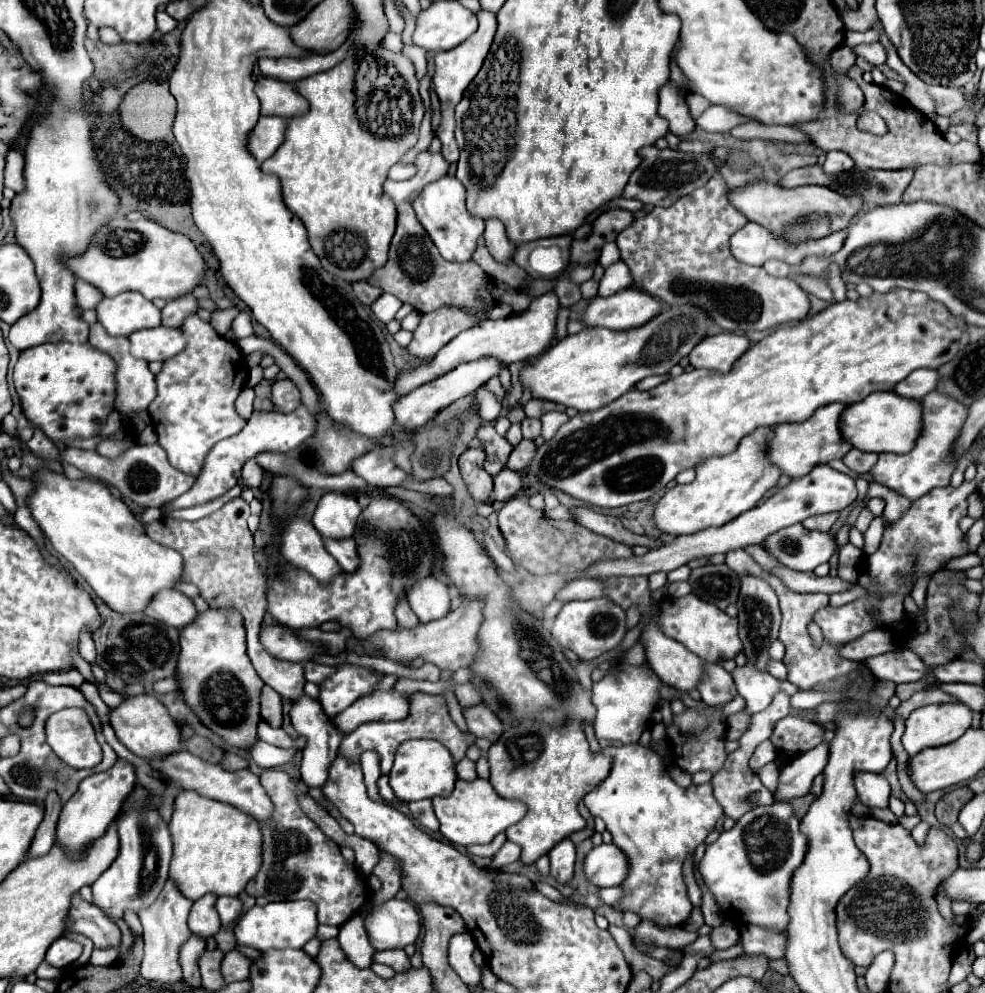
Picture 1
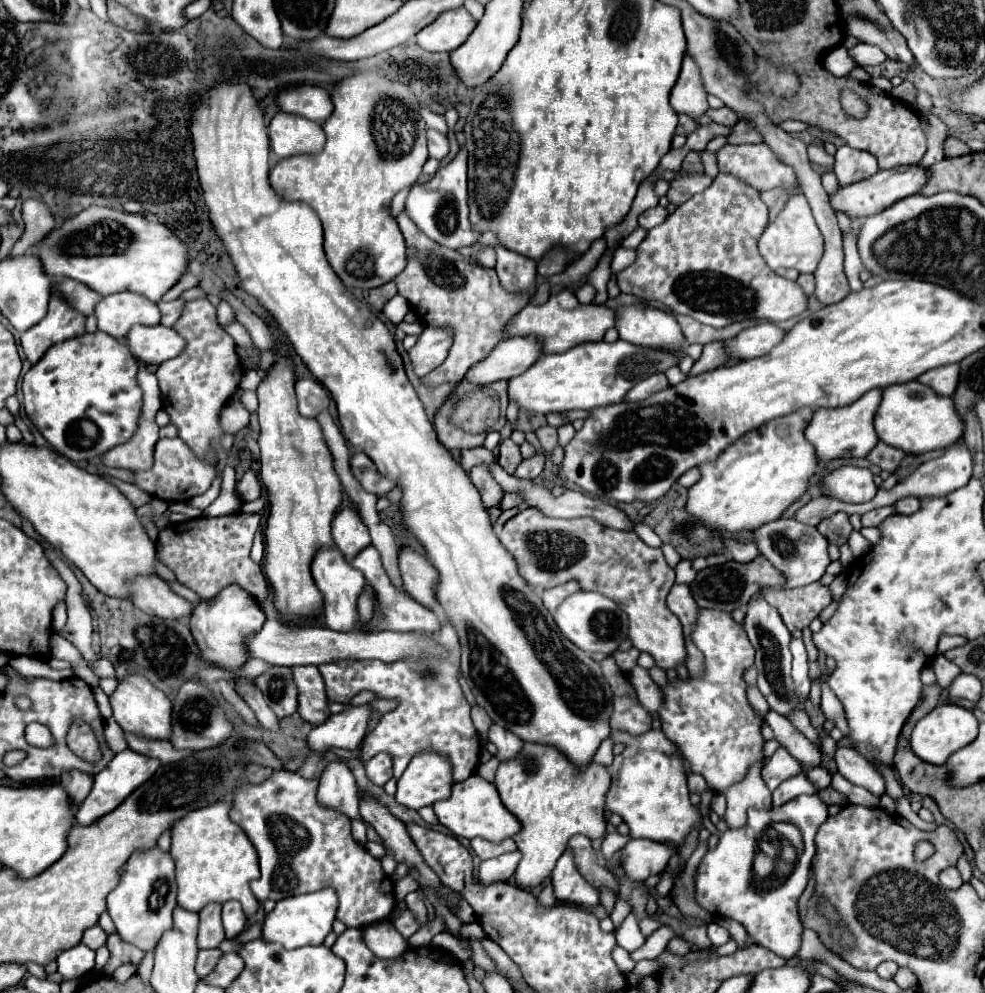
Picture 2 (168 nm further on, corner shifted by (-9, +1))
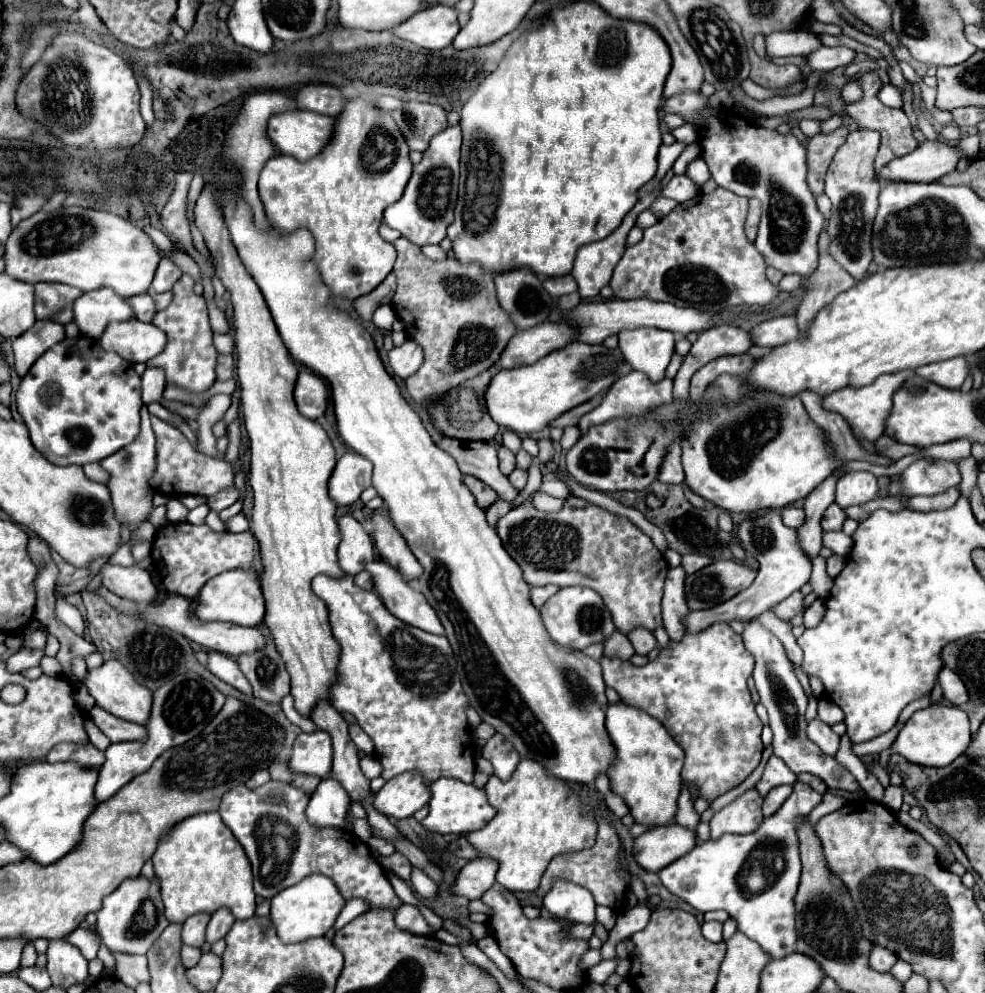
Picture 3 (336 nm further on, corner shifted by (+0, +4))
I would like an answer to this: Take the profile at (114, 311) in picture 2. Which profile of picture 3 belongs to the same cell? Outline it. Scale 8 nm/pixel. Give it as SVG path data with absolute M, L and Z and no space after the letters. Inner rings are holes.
M109 287L83 293L75 301L73 311L81 333L93 339L99 339L111 321L133 319L133 307L129 307L129 301L121 299L115 291L109 291Z

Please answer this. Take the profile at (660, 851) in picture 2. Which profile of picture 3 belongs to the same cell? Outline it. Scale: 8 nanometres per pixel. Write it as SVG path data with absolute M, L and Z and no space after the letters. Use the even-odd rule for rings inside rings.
M671 823L665 827L653 827L639 835L633 843L633 855L639 867L657 873L695 845L695 831Z

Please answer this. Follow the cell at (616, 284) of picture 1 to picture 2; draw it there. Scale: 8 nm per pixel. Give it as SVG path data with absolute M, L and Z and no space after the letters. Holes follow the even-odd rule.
M618 248L614 252L614 260L612 260L612 274L618 274L620 270L624 270L626 266L630 266L636 260L636 250L634 248Z

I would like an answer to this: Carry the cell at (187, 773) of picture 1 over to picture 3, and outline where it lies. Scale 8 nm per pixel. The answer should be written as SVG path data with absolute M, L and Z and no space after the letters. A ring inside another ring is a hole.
M93 707L89 711L91 719L95 725L111 739L111 743L121 743L121 741L145 741L147 739L147 729L137 723L123 721L111 713L107 713L101 707Z

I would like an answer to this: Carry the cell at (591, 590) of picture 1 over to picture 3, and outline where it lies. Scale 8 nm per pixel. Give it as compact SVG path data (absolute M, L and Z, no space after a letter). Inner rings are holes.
M543 585L543 587L531 587L531 601L537 609L541 609L545 605L545 601L555 595L559 591L557 585Z

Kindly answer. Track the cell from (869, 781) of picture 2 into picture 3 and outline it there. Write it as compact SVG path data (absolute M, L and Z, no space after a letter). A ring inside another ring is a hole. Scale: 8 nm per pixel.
M817 717L813 721L809 721L807 725L807 737L819 745L819 749L825 753L825 755L835 755L837 749L839 749L839 735L835 735L831 731L829 725L821 723Z

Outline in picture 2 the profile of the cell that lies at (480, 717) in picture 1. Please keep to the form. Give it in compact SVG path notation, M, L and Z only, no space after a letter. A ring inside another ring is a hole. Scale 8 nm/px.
M492 724L490 734L488 734L488 742L492 742L498 748L496 758L500 762L514 760L524 746L524 742L520 738L514 738L514 734L510 734L508 730L502 730L502 726L498 726L498 724Z

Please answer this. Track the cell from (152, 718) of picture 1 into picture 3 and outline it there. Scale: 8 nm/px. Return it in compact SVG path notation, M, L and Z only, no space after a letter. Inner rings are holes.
M105 661L99 669L93 669L93 671L87 673L87 679L83 681L83 685L89 689L89 693L97 701L97 705L101 709L109 711L111 715L117 715L119 719L141 723L141 725L145 725L149 721L147 717L151 715L153 693L147 687L141 687L133 679L133 675L129 675L129 671L125 671L125 667L121 667L121 663L117 663L117 661Z

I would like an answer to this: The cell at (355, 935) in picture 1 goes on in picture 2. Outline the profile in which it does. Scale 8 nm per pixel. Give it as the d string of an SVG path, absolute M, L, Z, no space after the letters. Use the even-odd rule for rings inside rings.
M378 922L372 924L368 928L362 930L366 944L372 946L374 954L378 954L378 958L398 958L400 954L404 954L408 950L406 940L400 936L400 932L388 922Z

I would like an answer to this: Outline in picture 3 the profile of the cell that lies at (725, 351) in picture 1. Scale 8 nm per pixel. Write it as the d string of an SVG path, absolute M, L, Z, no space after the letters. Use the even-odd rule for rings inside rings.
M773 317L769 321L755 323L751 333L753 345L759 347L777 347L799 335L795 317Z

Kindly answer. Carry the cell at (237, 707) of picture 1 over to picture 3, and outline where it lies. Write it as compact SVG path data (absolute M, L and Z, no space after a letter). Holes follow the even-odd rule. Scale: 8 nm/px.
M229 571L209 579L197 595L197 619L201 621L231 621L237 625L257 625L265 615L261 585L253 571Z

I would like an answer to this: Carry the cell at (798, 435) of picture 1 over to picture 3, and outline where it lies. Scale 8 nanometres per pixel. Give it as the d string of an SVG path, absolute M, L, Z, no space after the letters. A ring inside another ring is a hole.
M899 371L899 373L893 373L893 375L881 375L875 383L871 383L869 387L845 387L841 391L835 391L833 395L827 395L823 399L823 409L825 411L833 411L833 413L839 413L847 425L851 427L851 433L855 435L855 439L863 439L863 441L873 441L877 437L883 435L885 431L885 417L889 415L891 411L891 397L895 393L895 389L907 381L909 377L913 377L915 371Z

